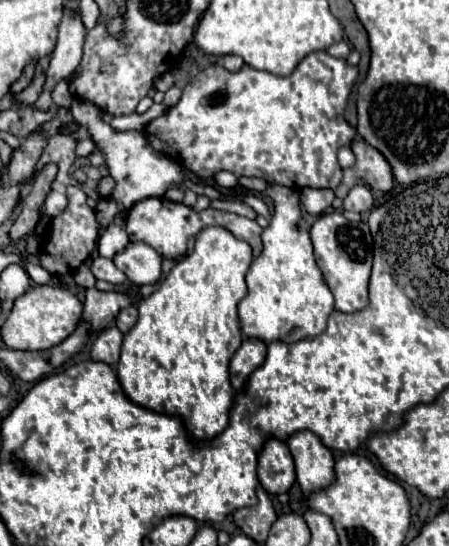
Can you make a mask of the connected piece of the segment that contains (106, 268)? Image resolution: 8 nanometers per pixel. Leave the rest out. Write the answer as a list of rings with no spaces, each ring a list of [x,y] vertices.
[[[96,257],[92,261],[92,273],[96,279],[104,279],[104,281],[110,281],[110,283],[126,283],[126,275],[114,265],[112,259],[106,259],[106,257]]]

